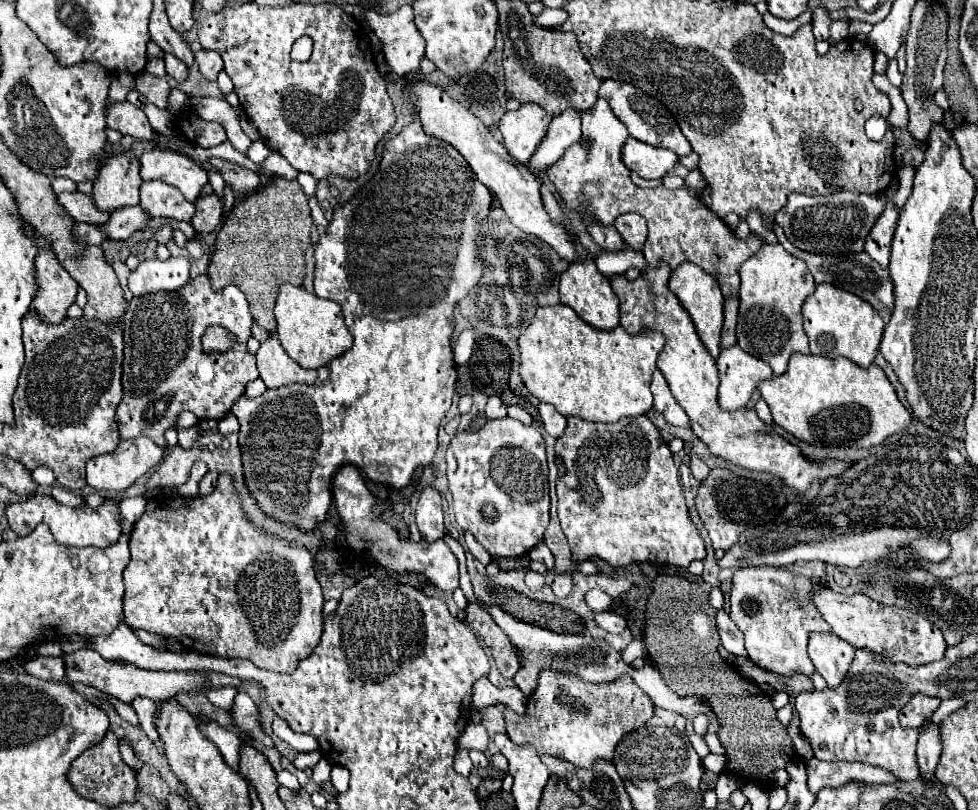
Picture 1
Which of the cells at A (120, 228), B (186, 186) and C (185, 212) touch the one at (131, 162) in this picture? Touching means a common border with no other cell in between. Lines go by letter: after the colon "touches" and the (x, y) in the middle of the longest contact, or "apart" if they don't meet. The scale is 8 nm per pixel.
A: touches (124, 207)
B: touches (139, 170)
C: touches (139, 193)

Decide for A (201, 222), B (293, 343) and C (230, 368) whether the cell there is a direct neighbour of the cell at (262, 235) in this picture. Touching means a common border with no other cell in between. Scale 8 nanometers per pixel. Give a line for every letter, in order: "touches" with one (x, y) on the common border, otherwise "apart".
A: touches (220, 225)
B: touches (276, 299)
C: touches (236, 286)

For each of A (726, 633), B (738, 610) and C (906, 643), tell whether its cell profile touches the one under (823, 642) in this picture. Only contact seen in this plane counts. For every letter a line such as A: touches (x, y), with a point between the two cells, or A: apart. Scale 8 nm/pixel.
A: apart
B: touches (808, 643)
C: touches (843, 640)

